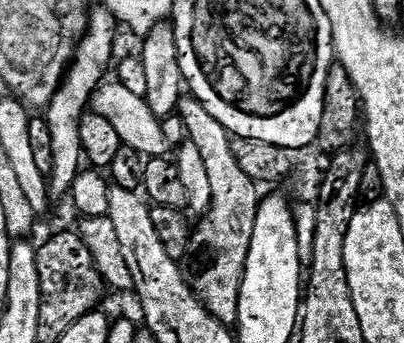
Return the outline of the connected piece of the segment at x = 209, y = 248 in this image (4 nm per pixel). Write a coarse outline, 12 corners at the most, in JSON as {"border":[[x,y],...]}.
{"border":[[184,97],[176,113],[200,149],[210,208],[184,274],[216,321],[237,324],[260,187],[230,132]]}

